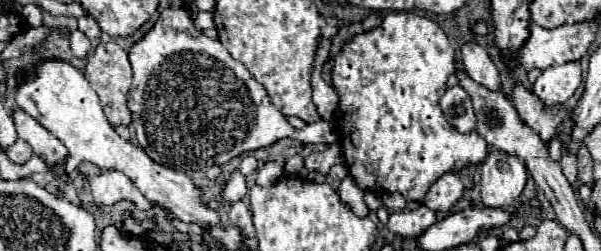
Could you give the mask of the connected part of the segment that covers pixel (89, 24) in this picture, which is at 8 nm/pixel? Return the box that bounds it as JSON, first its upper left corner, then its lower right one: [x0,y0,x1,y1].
[78,16,100,40]

